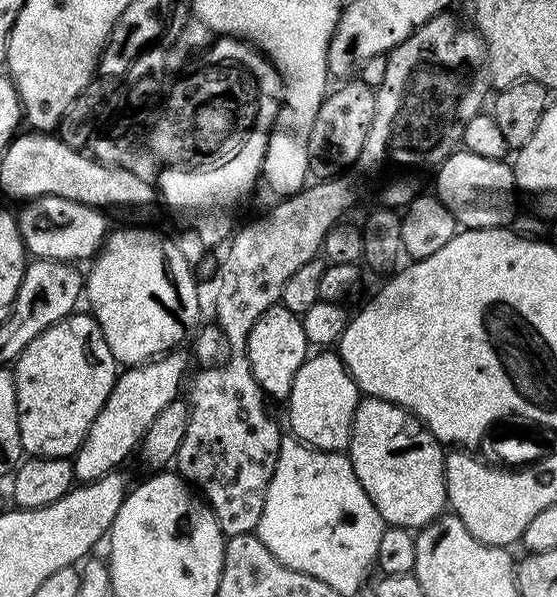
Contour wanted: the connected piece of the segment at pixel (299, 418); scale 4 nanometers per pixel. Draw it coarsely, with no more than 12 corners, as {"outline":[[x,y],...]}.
{"outline":[[321,349],[295,373],[289,427],[344,452],[359,392],[340,354]]}

